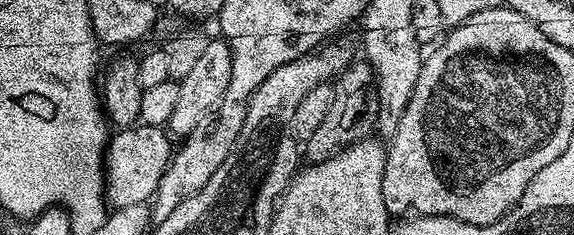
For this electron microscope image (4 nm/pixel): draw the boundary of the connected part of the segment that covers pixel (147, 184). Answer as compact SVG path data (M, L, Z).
M142 122L130 128L118 129L110 137L105 149L105 185L112 209L147 204L154 197L159 180L173 157L170 139L172 137L162 127L154 128Z

